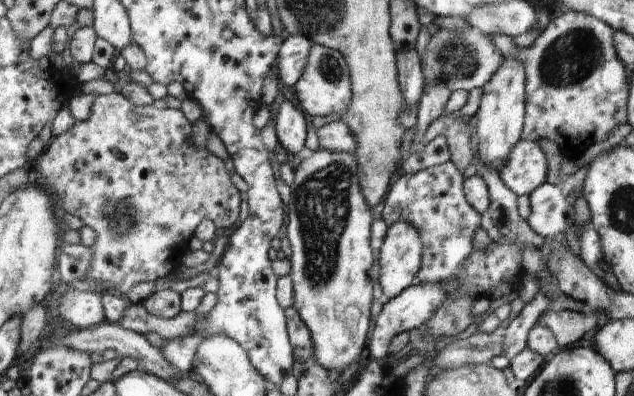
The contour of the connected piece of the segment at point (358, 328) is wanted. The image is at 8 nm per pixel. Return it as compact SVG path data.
M318 149L308 159L303 159L295 170L294 183L290 186L292 197L287 204L288 222L285 235L292 245L290 279L293 283L293 307L300 312L313 340L314 359L325 370L340 373L358 363L370 332L370 302L372 282L368 276L374 264L370 248L372 214L366 206L368 200L360 194L358 162L354 155Z

